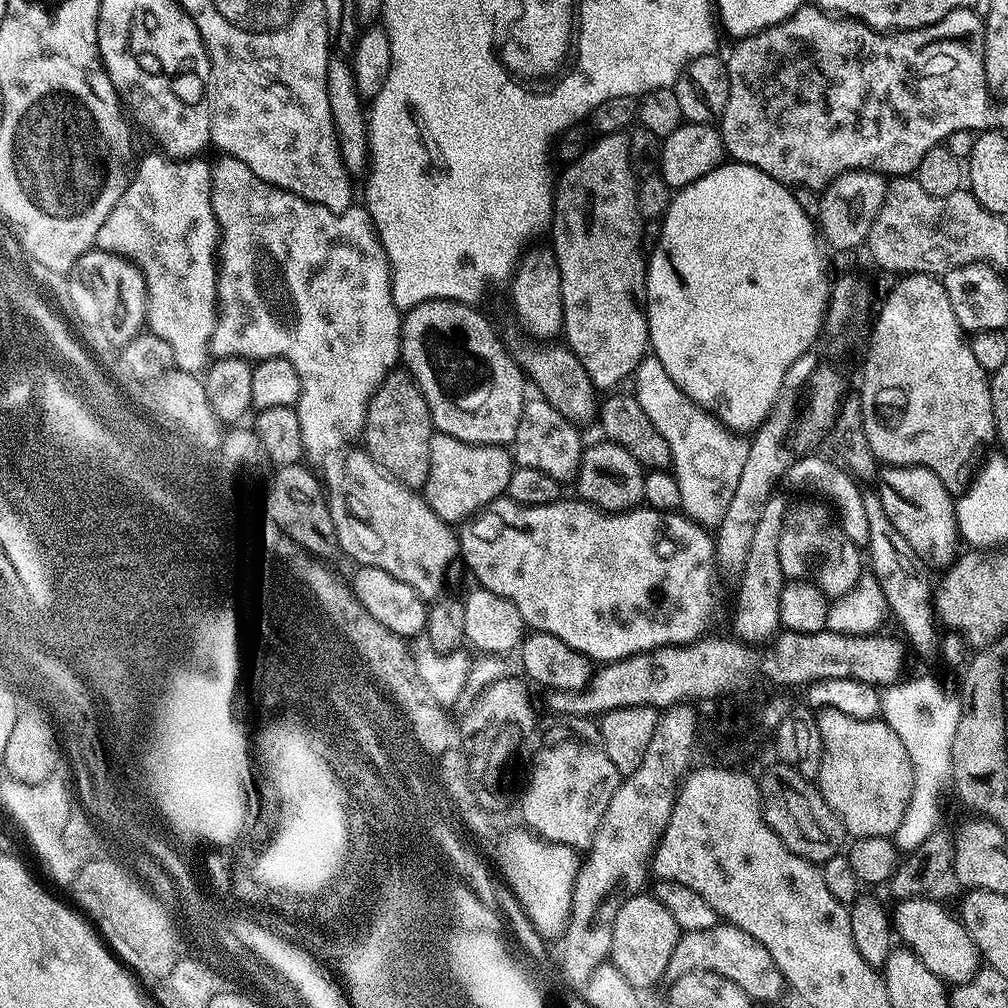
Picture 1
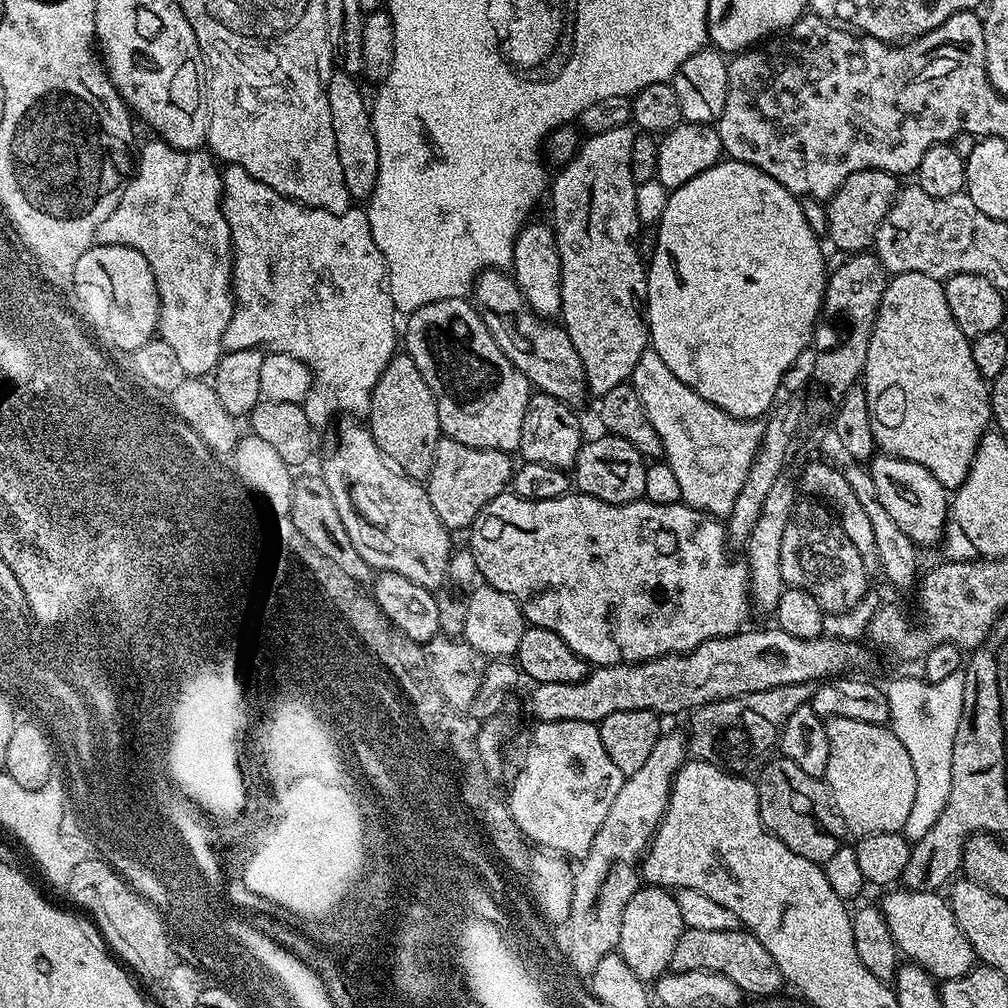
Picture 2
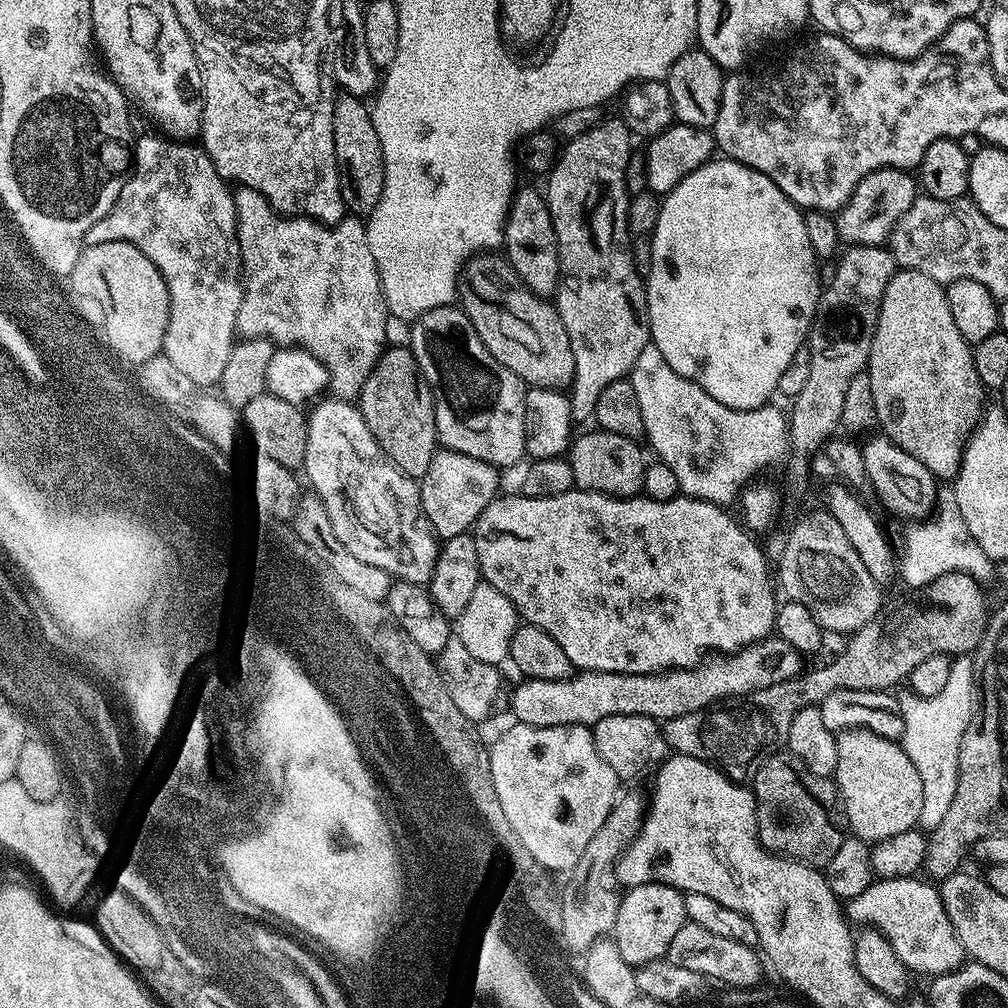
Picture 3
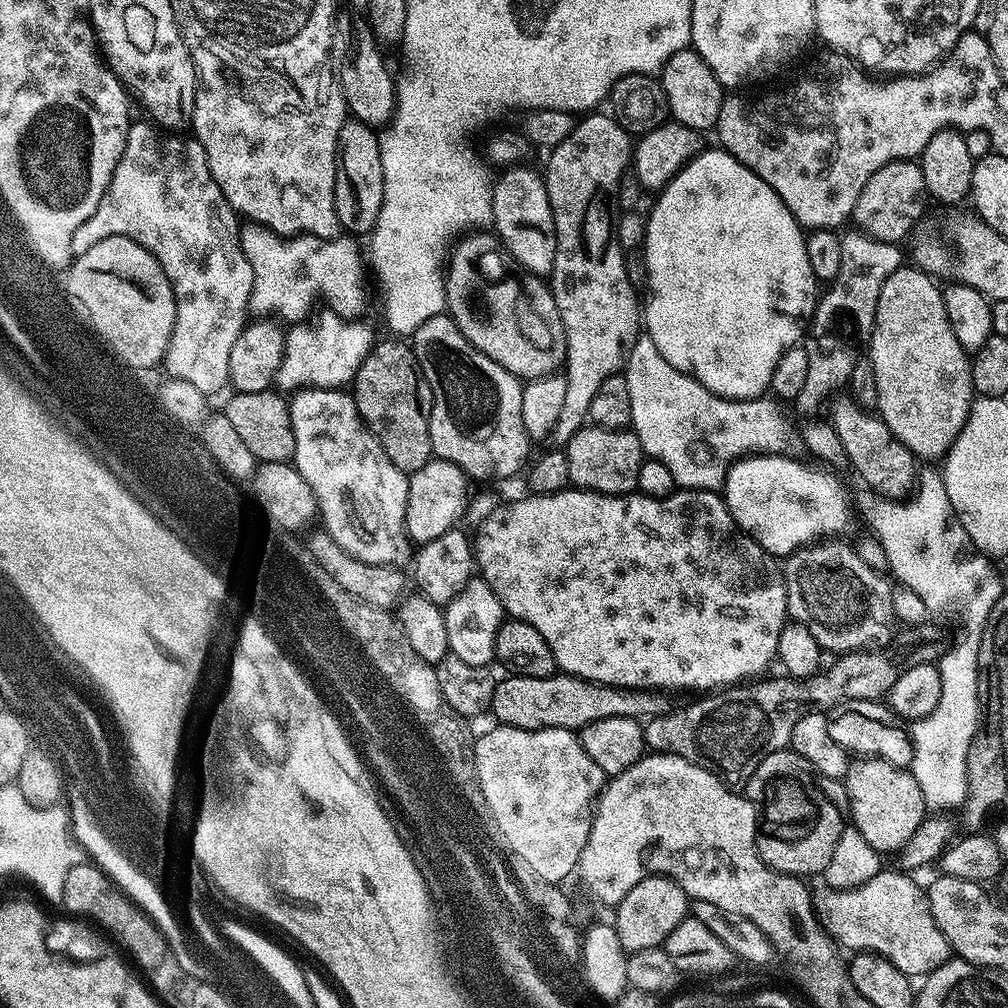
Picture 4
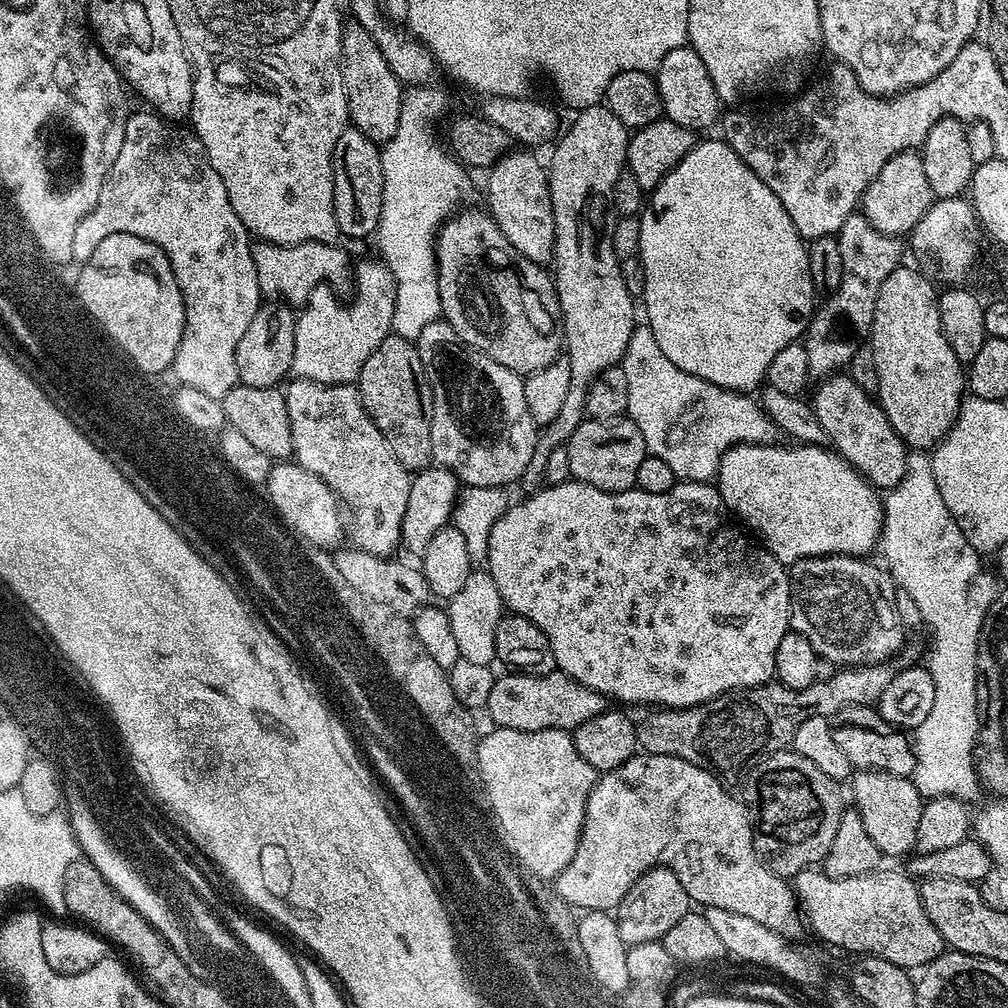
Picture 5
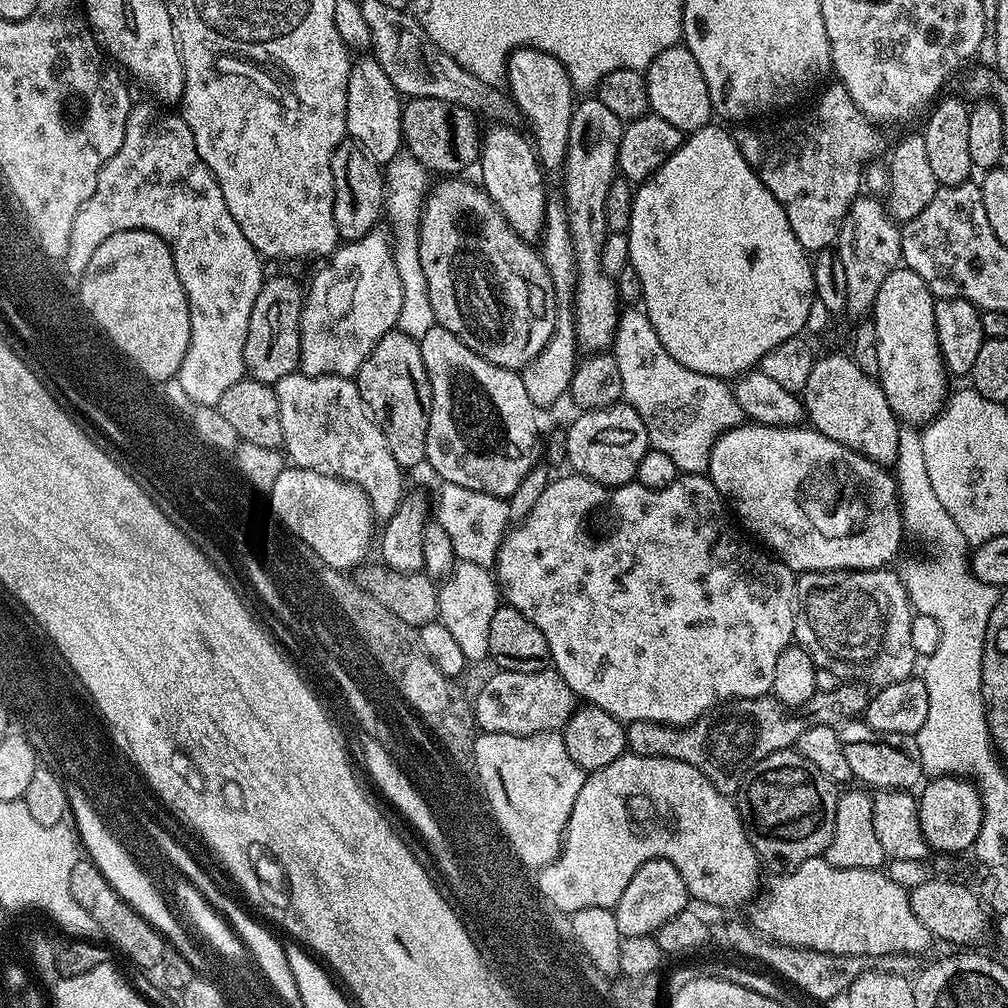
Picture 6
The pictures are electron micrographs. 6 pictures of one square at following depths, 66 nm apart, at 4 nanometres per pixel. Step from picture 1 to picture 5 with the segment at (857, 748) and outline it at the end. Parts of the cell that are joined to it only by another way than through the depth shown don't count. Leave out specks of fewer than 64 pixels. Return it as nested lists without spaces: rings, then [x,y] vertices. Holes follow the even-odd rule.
[[[860,770],[851,777],[854,807],[860,813],[866,834],[870,834],[874,846],[885,857],[907,857],[915,849],[918,834],[918,818],[922,818],[925,801],[915,783],[907,776],[877,772],[875,770]]]

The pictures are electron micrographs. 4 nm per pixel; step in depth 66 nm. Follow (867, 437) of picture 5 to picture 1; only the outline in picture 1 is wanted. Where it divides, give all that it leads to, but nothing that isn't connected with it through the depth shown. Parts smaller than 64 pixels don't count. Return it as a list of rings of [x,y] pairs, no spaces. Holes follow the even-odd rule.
[[[888,466],[879,473],[878,495],[882,498],[882,507],[890,522],[906,542],[910,542],[910,550],[925,565],[932,564],[939,570],[947,569],[958,555],[957,542],[961,539],[956,522],[956,500],[953,493],[942,486],[942,478],[928,468],[897,468]]]

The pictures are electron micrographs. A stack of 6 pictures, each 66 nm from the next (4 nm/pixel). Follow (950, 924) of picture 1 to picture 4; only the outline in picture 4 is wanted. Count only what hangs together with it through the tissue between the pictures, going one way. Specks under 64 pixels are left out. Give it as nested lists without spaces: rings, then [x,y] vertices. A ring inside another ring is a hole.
[[[881,870],[870,882],[845,892],[825,891],[825,896],[815,901],[816,910],[829,935],[845,949],[876,952],[894,962],[902,974],[923,978],[945,964],[953,950],[934,922],[925,889],[919,888],[911,875],[895,871]]]

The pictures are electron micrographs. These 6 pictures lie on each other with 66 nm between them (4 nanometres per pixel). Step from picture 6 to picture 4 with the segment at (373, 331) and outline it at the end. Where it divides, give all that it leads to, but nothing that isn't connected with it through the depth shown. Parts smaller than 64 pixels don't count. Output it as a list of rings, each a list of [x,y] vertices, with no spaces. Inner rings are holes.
[[[331,310],[324,312],[316,328],[307,328],[309,326],[307,323],[296,322],[285,331],[284,353],[274,381],[277,389],[288,394],[295,393],[301,388],[340,390],[355,381],[356,371],[372,351],[374,343],[372,332],[366,325],[360,324],[364,322],[353,322],[351,319],[336,315]]]

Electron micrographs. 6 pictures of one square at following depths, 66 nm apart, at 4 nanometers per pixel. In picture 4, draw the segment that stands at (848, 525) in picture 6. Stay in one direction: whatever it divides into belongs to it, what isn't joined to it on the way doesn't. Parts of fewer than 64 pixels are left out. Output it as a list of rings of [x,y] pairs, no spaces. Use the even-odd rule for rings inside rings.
[[[763,454],[759,456],[746,456],[742,460],[736,461],[732,468],[728,471],[728,476],[724,481],[722,487],[722,495],[724,498],[724,505],[728,507],[728,513],[734,518],[734,522],[738,527],[743,530],[746,535],[749,536],[754,542],[758,542],[762,546],[762,550],[766,550],[772,556],[777,558],[787,558],[792,555],[798,548],[803,548],[805,544],[811,543],[813,540],[819,539],[820,534],[840,534],[844,527],[848,524],[848,496],[844,493],[844,488],[835,480],[833,473],[828,470],[820,470],[824,472],[818,472],[814,468],[807,468],[804,465],[805,461],[800,458],[793,458],[790,456],[765,456]]]

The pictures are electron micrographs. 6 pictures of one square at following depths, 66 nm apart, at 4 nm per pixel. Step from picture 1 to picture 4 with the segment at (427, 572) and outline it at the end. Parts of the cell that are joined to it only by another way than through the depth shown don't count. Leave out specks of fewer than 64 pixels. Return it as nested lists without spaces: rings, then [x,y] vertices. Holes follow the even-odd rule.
[[[301,388],[291,397],[288,405],[292,415],[292,429],[294,430],[294,440],[296,442],[296,454],[294,457],[294,467],[300,473],[301,478],[308,483],[313,490],[318,492],[318,512],[324,515],[323,523],[330,526],[331,531],[338,537],[345,551],[349,552],[356,559],[362,562],[385,564],[391,566],[404,566],[404,563],[411,561],[414,556],[414,544],[410,539],[410,529],[407,522],[408,510],[408,476],[382,450],[382,446],[376,441],[376,436],[365,425],[363,418],[358,414],[355,399],[347,391],[337,390],[334,388]]]

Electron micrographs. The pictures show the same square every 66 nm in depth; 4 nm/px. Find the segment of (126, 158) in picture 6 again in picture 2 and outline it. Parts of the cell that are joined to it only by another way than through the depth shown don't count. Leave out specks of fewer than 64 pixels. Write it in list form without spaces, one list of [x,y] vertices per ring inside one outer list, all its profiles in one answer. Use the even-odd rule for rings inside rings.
[[[155,142],[156,144],[148,144],[144,149],[139,149],[138,163],[135,165],[135,175],[129,179],[124,186],[124,193],[118,202],[118,206],[114,206],[110,218],[106,218],[106,222],[102,222],[102,226],[98,226],[96,231],[96,244],[113,244],[119,248],[133,248],[138,254],[142,254],[142,258],[146,258],[146,262],[152,271],[156,289],[158,290],[158,298],[160,299],[160,322],[158,325],[159,339],[164,340],[167,345],[174,350],[175,356],[179,359],[179,365],[186,370],[191,378],[204,378],[216,371],[216,363],[220,361],[222,355],[222,345],[224,342],[224,331],[232,317],[232,290],[229,285],[232,277],[232,231],[224,218],[224,210],[222,207],[222,189],[220,187],[221,169],[218,167],[217,161],[213,159],[207,151],[197,150],[194,152],[183,152],[177,148],[171,148],[169,144],[163,142]],[[220,244],[220,248],[224,253],[220,256],[220,268],[216,265],[216,247]],[[220,272],[220,280],[224,283],[224,289],[219,292],[216,289],[216,275]]]

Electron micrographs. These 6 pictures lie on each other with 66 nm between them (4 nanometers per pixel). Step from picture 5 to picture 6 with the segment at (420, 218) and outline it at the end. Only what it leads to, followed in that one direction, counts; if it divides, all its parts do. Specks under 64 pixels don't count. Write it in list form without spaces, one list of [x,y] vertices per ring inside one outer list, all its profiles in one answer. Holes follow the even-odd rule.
[[[401,154],[386,165],[386,216],[392,219],[393,228],[390,228],[390,236],[394,241],[392,253],[398,266],[398,278],[402,278],[402,314],[398,314],[396,328],[413,336],[417,342],[426,334],[426,330],[437,327],[434,318],[434,306],[430,306],[430,298],[426,290],[426,274],[422,274],[422,262],[418,256],[418,238],[420,237],[420,214],[424,210],[424,202],[430,192],[430,172],[424,168],[422,162],[415,160],[409,154]]]

